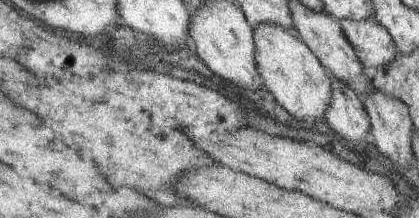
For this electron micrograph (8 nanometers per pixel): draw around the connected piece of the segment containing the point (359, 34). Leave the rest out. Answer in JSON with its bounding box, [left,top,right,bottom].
[339,18,397,68]

